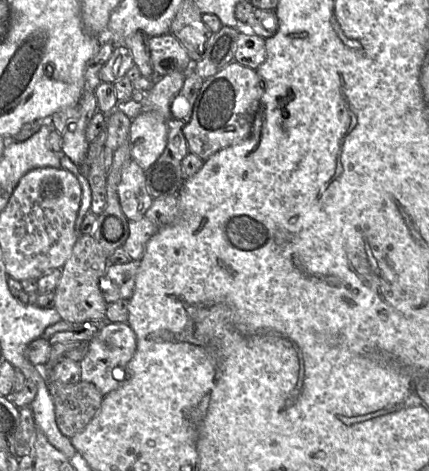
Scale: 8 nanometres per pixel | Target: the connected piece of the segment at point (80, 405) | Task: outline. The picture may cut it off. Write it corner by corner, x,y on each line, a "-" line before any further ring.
74,341
69,343
59,343
52,345
49,360
42,367
42,371
47,381
49,392
52,396
55,406
56,424
60,432
71,439
74,435
80,432
91,421
98,412
104,396
97,387
89,382
79,381
74,384
64,384
54,380
53,371
56,365
64,358
64,353
68,350
78,347
85,341

